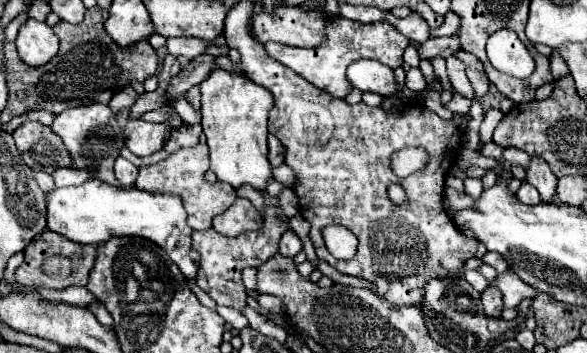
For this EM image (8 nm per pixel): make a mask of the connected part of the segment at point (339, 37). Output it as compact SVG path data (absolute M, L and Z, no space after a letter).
M332 17L330 21L326 21L326 25L328 25L328 41L314 49L288 47L288 45L269 41L264 44L266 53L272 59L276 59L278 63L282 63L288 69L292 69L294 73L298 73L300 77L304 77L306 81L310 81L312 85L316 85L318 89L322 89L334 97L346 97L348 91L352 89L352 85L346 79L346 67L360 57L378 60L392 69L396 69L404 63L402 53L408 47L410 39L406 39L402 33L398 33L394 29L394 25L388 21L360 23L360 21L352 21L346 17Z

